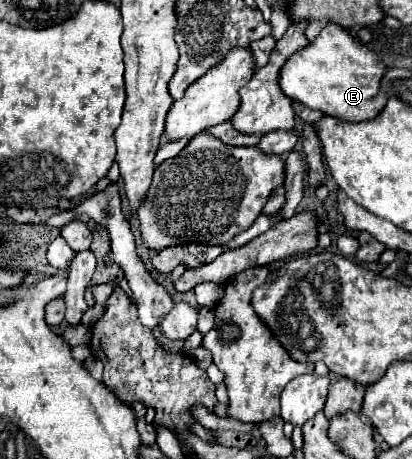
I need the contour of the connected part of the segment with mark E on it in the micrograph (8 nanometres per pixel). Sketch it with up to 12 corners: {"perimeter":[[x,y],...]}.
{"perimeter":[[327,24],[287,60],[289,98],[341,122],[387,104],[387,66]]}

